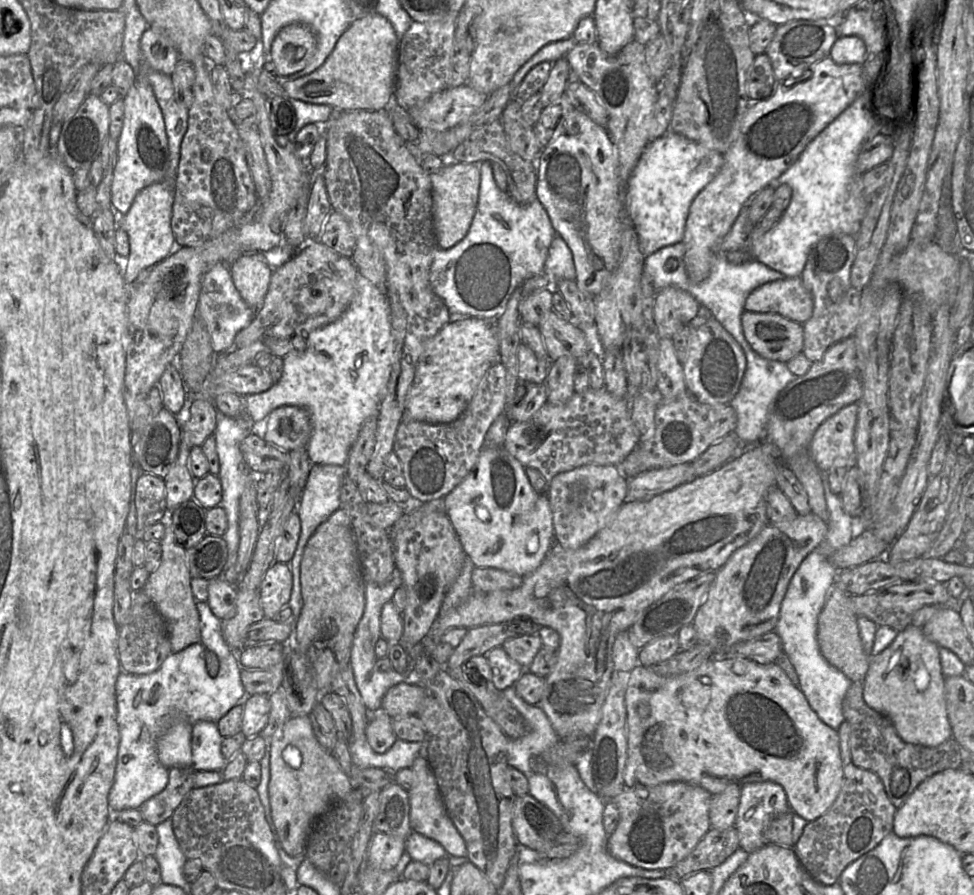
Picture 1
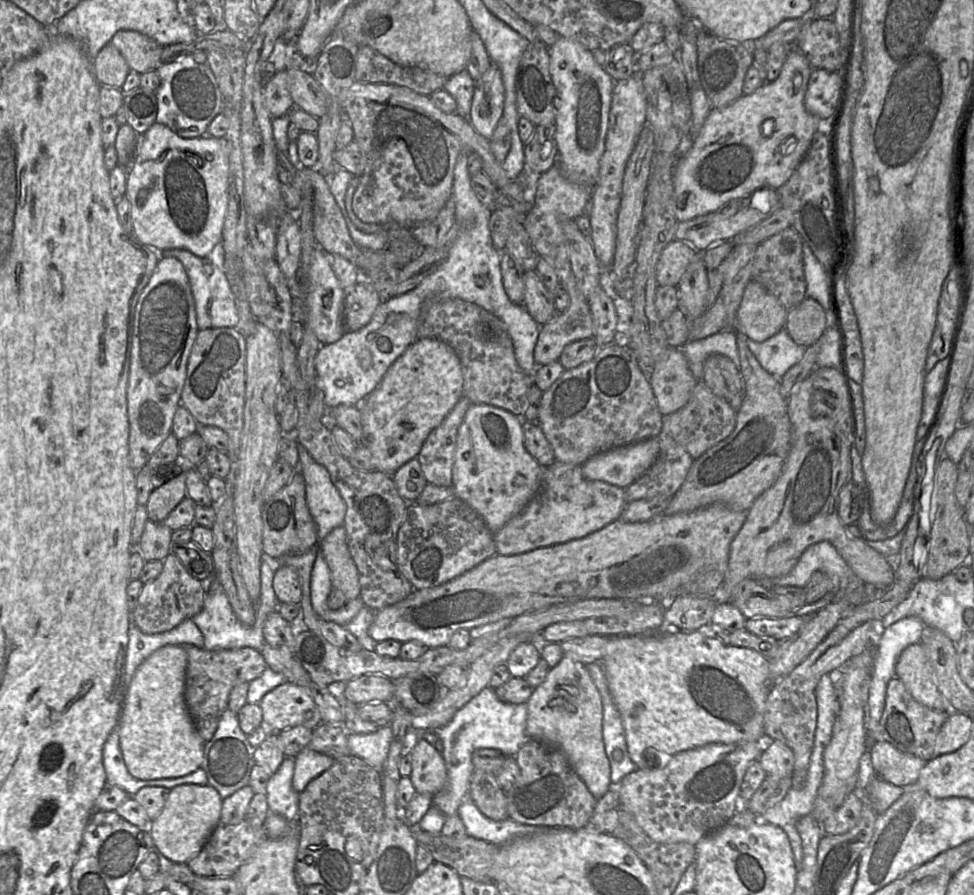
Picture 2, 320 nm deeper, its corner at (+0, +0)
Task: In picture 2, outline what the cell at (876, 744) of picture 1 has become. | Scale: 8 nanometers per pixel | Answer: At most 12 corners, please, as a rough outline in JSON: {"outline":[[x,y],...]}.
{"outline":[[887,684],[879,721],[865,706],[866,750],[885,741],[926,762],[950,713]]}

